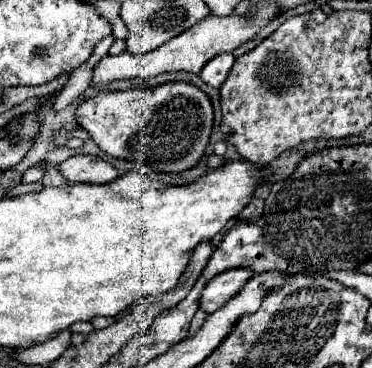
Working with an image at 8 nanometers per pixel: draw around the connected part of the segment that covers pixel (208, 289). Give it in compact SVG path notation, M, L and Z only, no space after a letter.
M228 269L228 273L212 277L200 295L200 309L206 313L214 313L232 295L236 295L252 275L254 273L250 269Z

